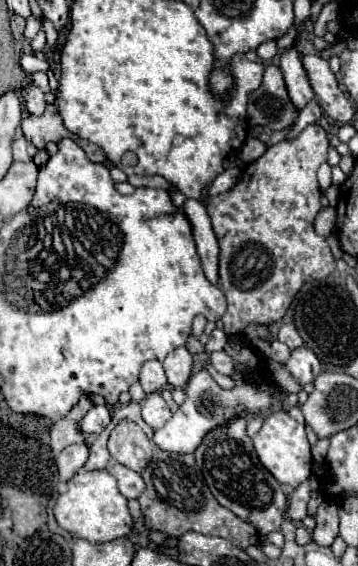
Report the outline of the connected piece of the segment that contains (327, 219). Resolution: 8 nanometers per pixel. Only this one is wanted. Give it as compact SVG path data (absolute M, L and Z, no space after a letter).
M332 206L322 209L318 213L318 217L316 217L316 225L314 227L316 227L316 233L328 237L334 231L334 227L336 227L336 209Z

